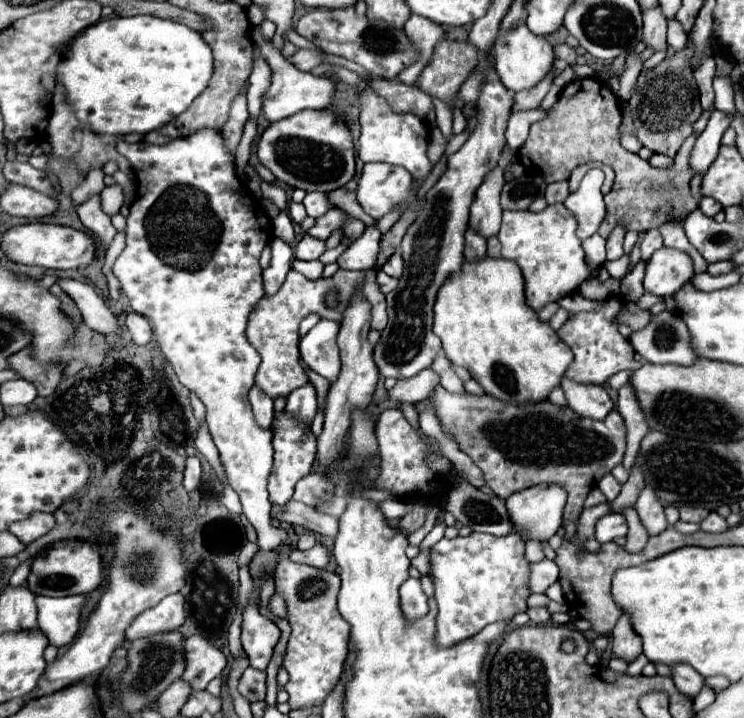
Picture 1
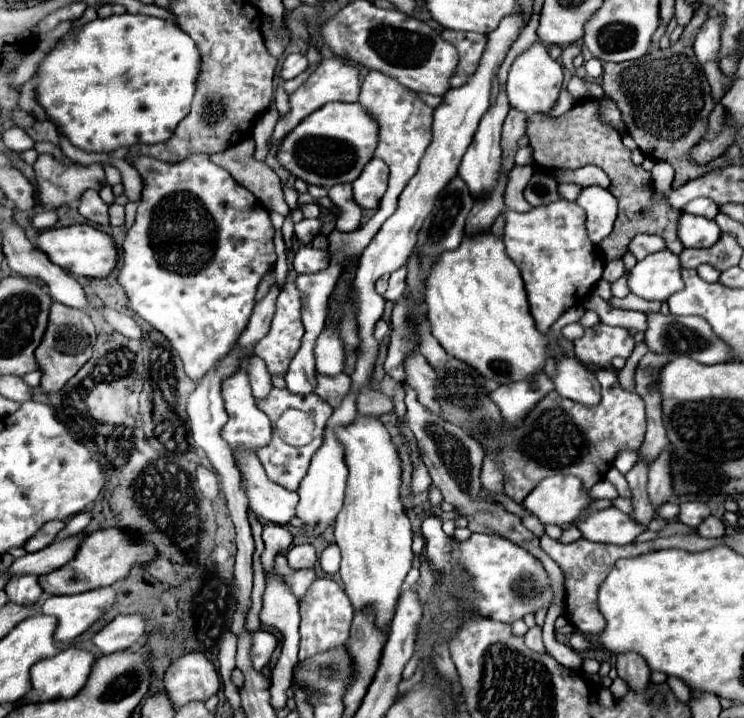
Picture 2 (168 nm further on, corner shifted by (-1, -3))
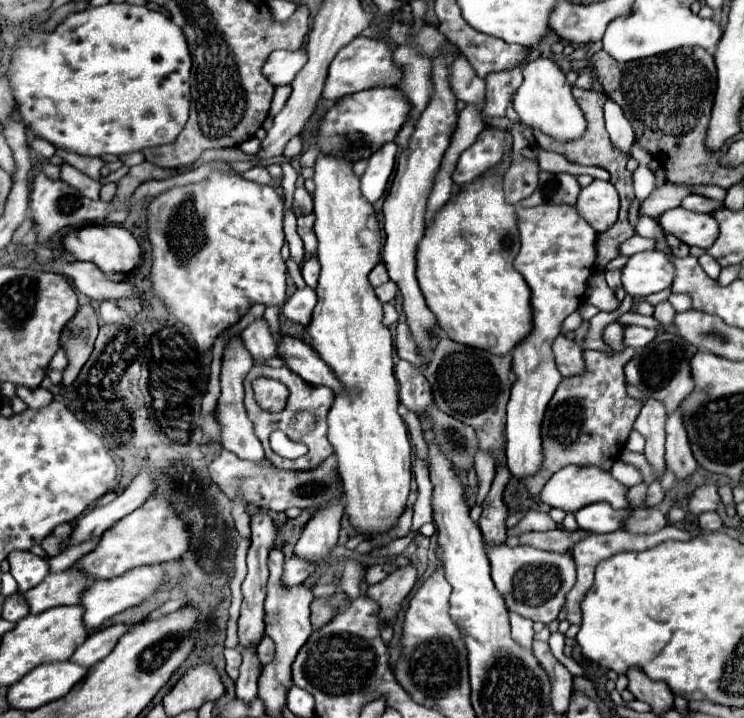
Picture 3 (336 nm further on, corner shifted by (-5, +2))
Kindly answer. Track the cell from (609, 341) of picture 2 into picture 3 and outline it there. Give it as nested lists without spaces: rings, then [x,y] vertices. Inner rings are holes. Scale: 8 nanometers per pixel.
[[[626,326],[624,332],[624,346],[632,346],[642,350],[648,342],[652,342],[656,336],[656,330],[650,328],[642,328],[642,326]]]

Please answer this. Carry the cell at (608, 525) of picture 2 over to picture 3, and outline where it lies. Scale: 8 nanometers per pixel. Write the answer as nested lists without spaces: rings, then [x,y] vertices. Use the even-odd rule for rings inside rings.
[[[598,502],[598,504],[590,504],[586,508],[580,508],[574,516],[582,530],[602,534],[602,532],[620,530],[622,522],[628,518],[628,510],[614,510],[606,502]]]

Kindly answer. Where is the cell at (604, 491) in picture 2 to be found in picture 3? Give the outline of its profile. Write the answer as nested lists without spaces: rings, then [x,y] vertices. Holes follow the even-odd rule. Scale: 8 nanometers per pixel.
[[[616,460],[614,466],[612,466],[612,476],[620,482],[620,484],[626,484],[626,486],[636,486],[642,482],[642,474],[636,466],[632,464],[626,464],[622,460]]]

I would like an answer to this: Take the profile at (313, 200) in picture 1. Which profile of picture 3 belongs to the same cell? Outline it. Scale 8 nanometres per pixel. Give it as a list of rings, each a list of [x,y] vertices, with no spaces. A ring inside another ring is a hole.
[[[306,188],[294,190],[294,212],[296,212],[296,216],[312,212],[312,194]]]

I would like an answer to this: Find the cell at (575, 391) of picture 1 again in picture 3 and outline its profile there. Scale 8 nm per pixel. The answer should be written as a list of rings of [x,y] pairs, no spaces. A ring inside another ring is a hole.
[[[560,334],[554,340],[552,350],[554,350],[556,366],[562,376],[574,376],[584,370],[584,358],[582,358],[584,350],[574,340],[568,340],[566,336]]]

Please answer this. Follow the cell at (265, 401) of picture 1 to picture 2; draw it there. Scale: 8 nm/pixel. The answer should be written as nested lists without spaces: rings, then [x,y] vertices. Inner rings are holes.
[[[252,357],[250,359],[250,385],[252,385],[252,393],[254,397],[260,401],[262,397],[266,397],[266,393],[270,393],[272,389],[272,381],[270,381],[270,375],[266,371],[266,365],[262,359],[258,357]]]

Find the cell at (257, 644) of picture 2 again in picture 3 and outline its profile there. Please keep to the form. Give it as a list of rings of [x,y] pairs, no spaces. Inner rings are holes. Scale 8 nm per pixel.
[[[264,636],[258,644],[258,658],[262,664],[270,664],[274,660],[274,642],[268,636]]]

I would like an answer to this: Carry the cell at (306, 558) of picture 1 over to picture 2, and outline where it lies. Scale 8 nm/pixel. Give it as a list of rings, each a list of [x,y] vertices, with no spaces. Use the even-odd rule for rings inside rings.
[[[278,555],[278,557],[276,557],[274,569],[276,569],[276,573],[292,587],[292,591],[294,591],[294,595],[296,595],[298,599],[302,599],[302,595],[306,593],[308,585],[310,585],[310,583],[314,581],[314,577],[316,577],[316,571],[314,571],[314,569],[300,569],[300,571],[290,569],[290,565],[288,565],[288,561],[286,561],[286,555]]]

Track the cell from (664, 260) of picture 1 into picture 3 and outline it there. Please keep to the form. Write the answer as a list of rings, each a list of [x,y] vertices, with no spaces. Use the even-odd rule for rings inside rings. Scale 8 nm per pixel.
[[[658,250],[634,254],[622,268],[622,288],[634,300],[646,298],[654,292],[672,286],[672,280],[674,280],[674,266]]]

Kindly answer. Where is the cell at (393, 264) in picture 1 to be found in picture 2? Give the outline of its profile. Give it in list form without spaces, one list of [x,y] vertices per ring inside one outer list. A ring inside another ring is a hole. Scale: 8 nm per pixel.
[[[400,267],[398,271],[390,273],[390,285],[388,285],[388,291],[384,295],[386,301],[398,301],[406,289],[406,273],[408,273],[408,267]]]

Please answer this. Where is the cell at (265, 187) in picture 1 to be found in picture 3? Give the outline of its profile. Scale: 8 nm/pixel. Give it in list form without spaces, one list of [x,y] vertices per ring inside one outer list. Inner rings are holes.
[[[289,258],[286,262],[288,274],[292,277],[294,283],[298,288],[303,288],[306,286],[306,283],[301,275],[300,266]]]

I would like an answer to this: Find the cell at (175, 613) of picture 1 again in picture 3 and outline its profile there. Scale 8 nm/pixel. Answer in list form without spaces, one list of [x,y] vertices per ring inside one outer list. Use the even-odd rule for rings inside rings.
[[[114,624],[114,626],[102,628],[98,632],[90,634],[86,638],[86,642],[82,646],[78,646],[78,650],[74,652],[74,656],[70,660],[84,668],[92,668],[94,664],[98,664],[102,658],[106,658],[114,650],[120,636],[126,634],[128,630],[130,630],[130,626],[126,626],[126,624]]]

